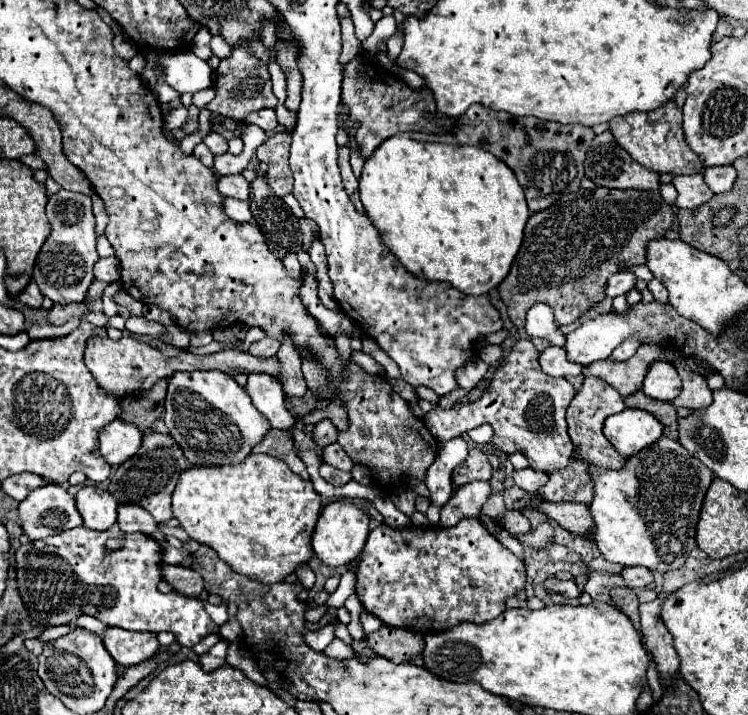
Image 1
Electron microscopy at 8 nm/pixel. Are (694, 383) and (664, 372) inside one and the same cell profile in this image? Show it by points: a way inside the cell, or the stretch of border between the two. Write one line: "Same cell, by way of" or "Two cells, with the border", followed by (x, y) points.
Two cells, with the border (673, 363), (683, 382), (682, 391), (678, 394), (678, 397), (673, 401), (673, 403)

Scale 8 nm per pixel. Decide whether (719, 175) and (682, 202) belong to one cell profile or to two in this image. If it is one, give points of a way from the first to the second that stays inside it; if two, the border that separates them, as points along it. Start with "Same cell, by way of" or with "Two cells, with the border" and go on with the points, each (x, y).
Two cells, with the border (703, 173), (706, 184), (708, 184), (710, 190), (712, 190), (712, 192), (714, 192), (715, 195)

